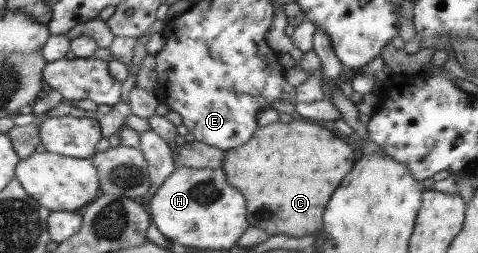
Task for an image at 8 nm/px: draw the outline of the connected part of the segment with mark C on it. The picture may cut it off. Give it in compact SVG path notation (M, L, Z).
M299 117L291 123L271 123L266 127L259 127L259 133L247 145L229 148L223 156L222 169L226 177L231 177L230 184L237 189L243 189L247 193L247 201L251 201L251 227L259 227L271 235L285 233L286 235L303 237L304 235L319 235L319 229L323 228L323 209L325 203L331 199L333 191L339 187L341 179L351 171L355 165L355 149L335 137L329 129L311 123L311 120Z

